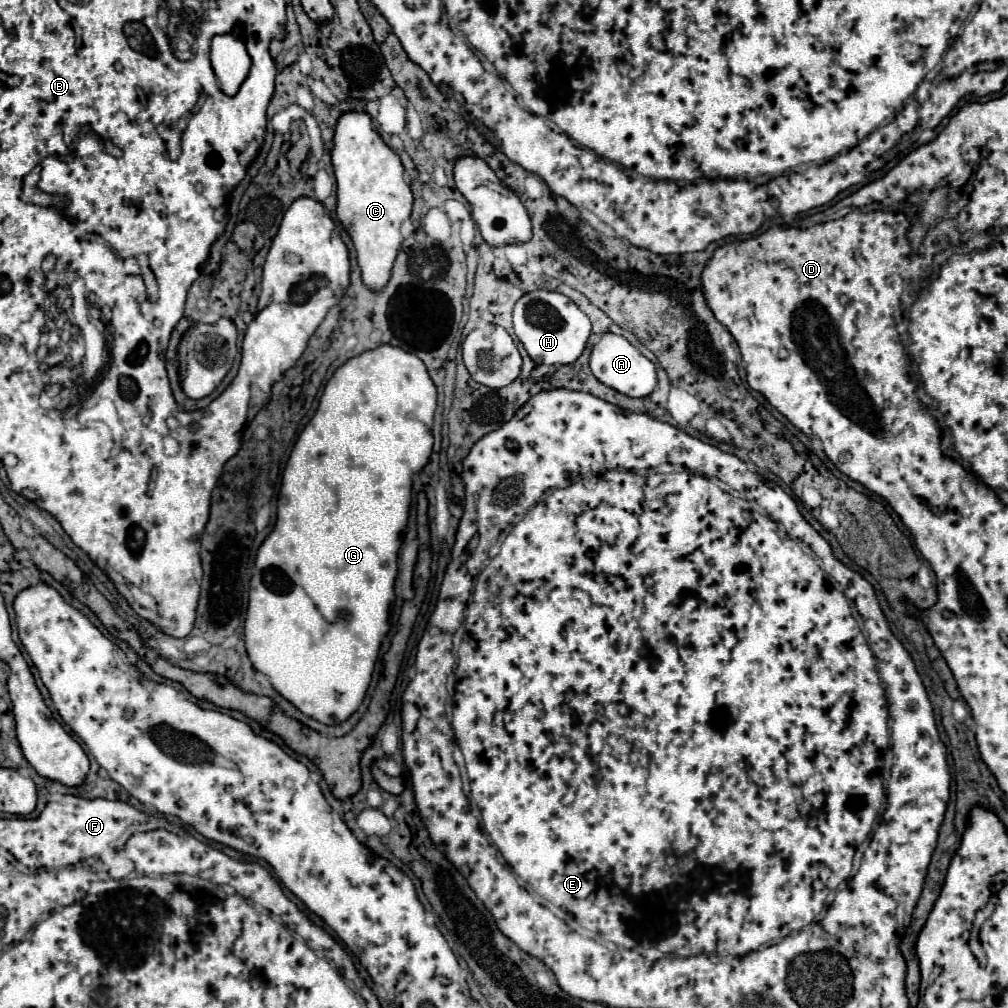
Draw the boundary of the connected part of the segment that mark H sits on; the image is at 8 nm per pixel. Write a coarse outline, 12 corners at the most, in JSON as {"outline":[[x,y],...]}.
{"outline":[[562,293],[514,305],[514,333],[536,363],[574,363],[588,317]]}

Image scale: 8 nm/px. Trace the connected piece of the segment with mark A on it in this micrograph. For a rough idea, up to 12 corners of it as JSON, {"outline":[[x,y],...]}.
{"outline":[[604,333],[590,369],[606,387],[646,397],[656,369],[622,335]]}

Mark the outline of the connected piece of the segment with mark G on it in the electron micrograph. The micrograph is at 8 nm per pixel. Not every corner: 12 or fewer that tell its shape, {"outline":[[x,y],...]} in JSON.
{"outline":[[390,343],[324,387],[244,642],[338,725],[390,627],[437,389]]}

